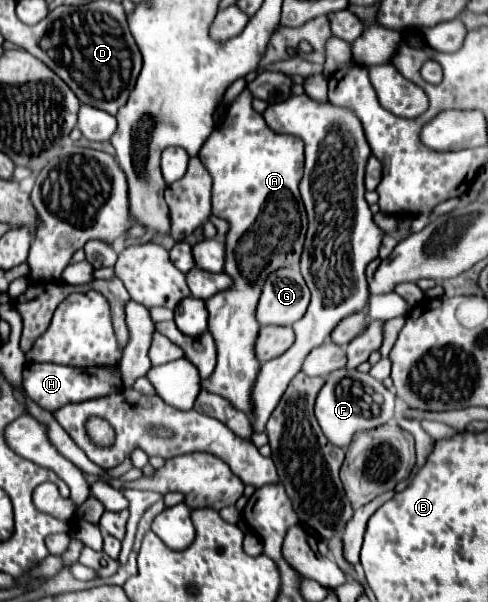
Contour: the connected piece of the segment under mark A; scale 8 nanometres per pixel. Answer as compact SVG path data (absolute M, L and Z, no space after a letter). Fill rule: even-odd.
M242 90L232 104L228 104L222 120L214 128L212 136L204 142L198 158L210 172L214 186L212 186L212 212L226 220L230 224L226 232L226 262L224 272L232 276L232 288L228 292L218 292L212 296L212 300L206 300L208 308L208 330L214 336L218 362L208 380L200 382L200 388L212 394L218 394L226 400L230 400L238 410L252 416L252 400L250 392L256 380L256 374L260 370L260 362L254 354L254 342L260 330L260 324L256 320L256 306L262 292L262 276L264 280L268 274L286 268L296 266L302 256L304 248L304 236L306 236L306 210L298 192L298 184L302 180L302 168L304 168L304 142L292 134L276 134L268 128L262 114L258 114L252 108L252 94L248 90Z

